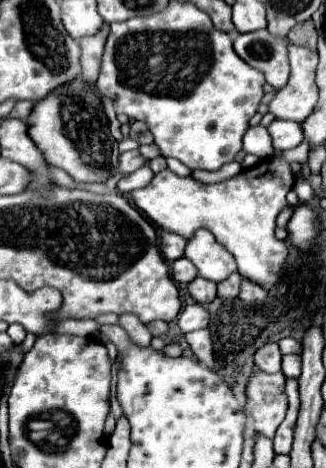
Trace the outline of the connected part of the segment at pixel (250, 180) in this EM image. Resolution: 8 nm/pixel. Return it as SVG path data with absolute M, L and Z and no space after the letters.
M301 142L297 148L285 150L281 156L263 158L255 166L243 168L237 176L219 184L203 184L193 180L191 176L181 178L173 174L169 168L165 168L157 172L145 188L131 192L131 200L159 228L177 232L187 240L199 228L207 228L215 234L217 242L223 244L235 256L241 276L261 286L273 286L281 278L281 268L287 256L285 242L275 238L275 222L281 210L287 208L285 194L295 184L291 164L305 164L307 154L309 144Z

